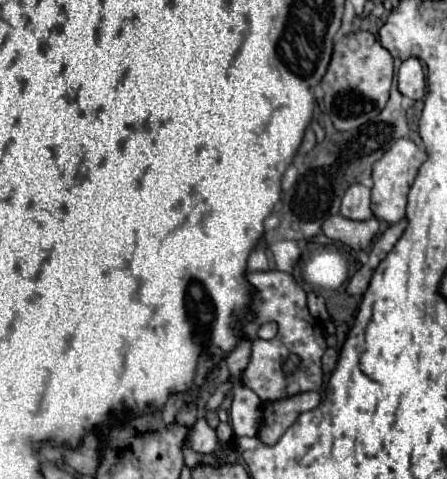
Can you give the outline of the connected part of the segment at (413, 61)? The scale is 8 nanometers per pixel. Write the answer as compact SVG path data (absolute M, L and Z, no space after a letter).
M408 58L402 62L398 70L398 90L412 100L420 100L426 94L424 70L418 58Z

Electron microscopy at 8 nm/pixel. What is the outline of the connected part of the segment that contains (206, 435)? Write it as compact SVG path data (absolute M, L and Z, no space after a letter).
M198 418L196 424L192 426L188 438L186 438L186 444L196 450L196 452L202 452L202 454L210 454L214 452L214 448L218 446L218 440L216 440L216 434L214 434L214 428L208 426L206 418Z

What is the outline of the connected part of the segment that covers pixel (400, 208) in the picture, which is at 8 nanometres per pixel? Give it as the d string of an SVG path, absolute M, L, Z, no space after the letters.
M400 138L374 164L374 168L372 168L372 180L374 180L374 186L372 186L372 212L374 212L376 218L380 218L380 220L384 220L388 224L400 222L404 218L408 190L410 190L410 186L414 182L414 176L416 176L420 164L424 160L426 160L424 150L420 150L410 138Z

